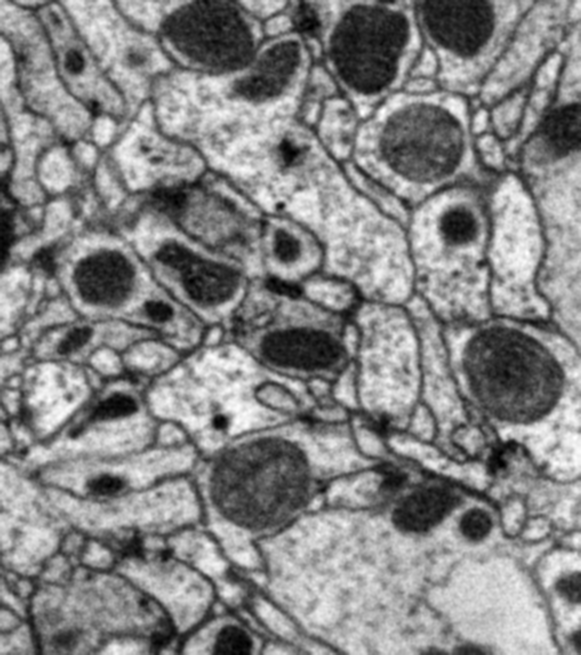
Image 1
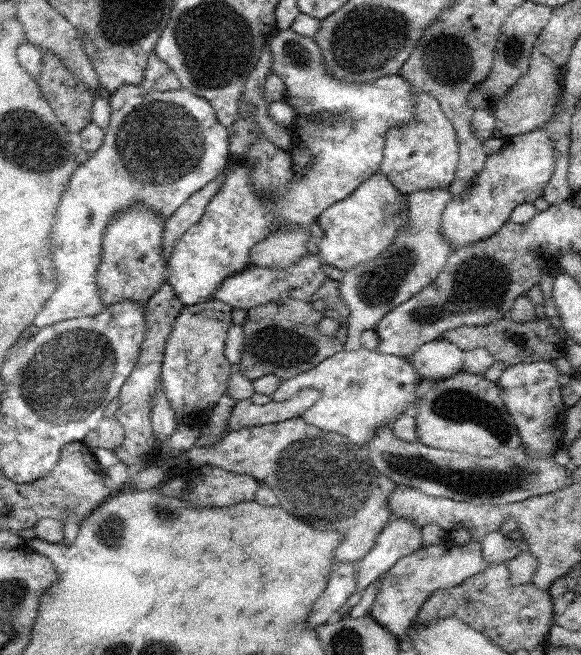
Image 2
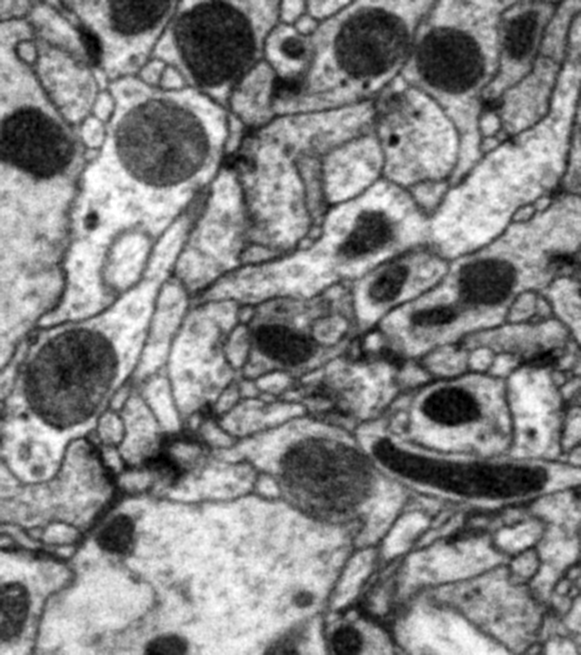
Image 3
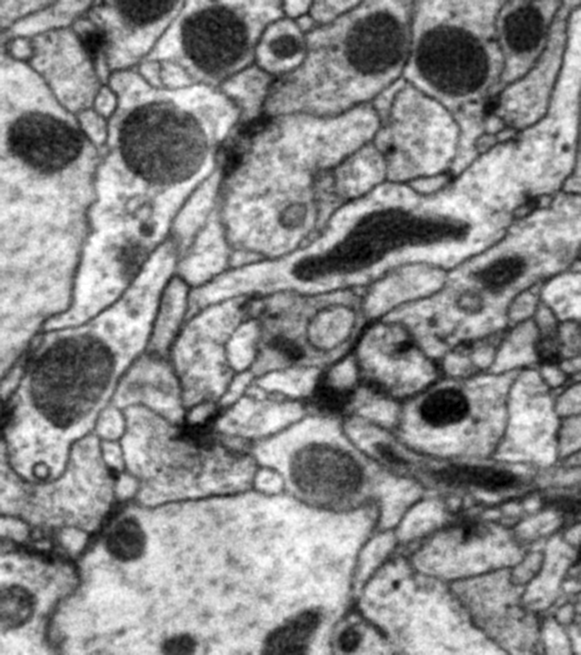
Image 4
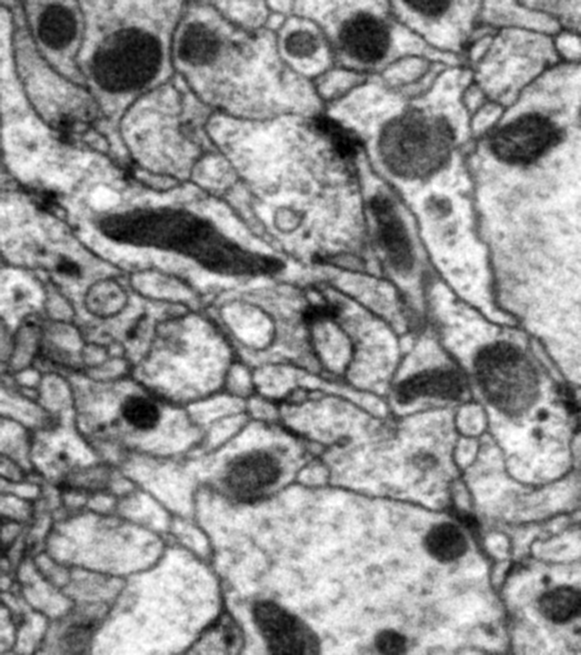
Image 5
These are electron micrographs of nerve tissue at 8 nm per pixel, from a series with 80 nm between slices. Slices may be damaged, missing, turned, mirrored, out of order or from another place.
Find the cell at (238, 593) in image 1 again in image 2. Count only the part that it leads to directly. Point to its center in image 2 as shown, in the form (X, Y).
(401, 537)

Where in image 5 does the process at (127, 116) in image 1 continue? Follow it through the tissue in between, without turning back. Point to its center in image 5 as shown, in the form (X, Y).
(129, 4)

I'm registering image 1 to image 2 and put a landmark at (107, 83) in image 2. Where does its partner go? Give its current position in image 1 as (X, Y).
(473, 83)

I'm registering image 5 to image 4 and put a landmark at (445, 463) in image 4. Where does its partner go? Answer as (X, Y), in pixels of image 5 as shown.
(135, 463)

